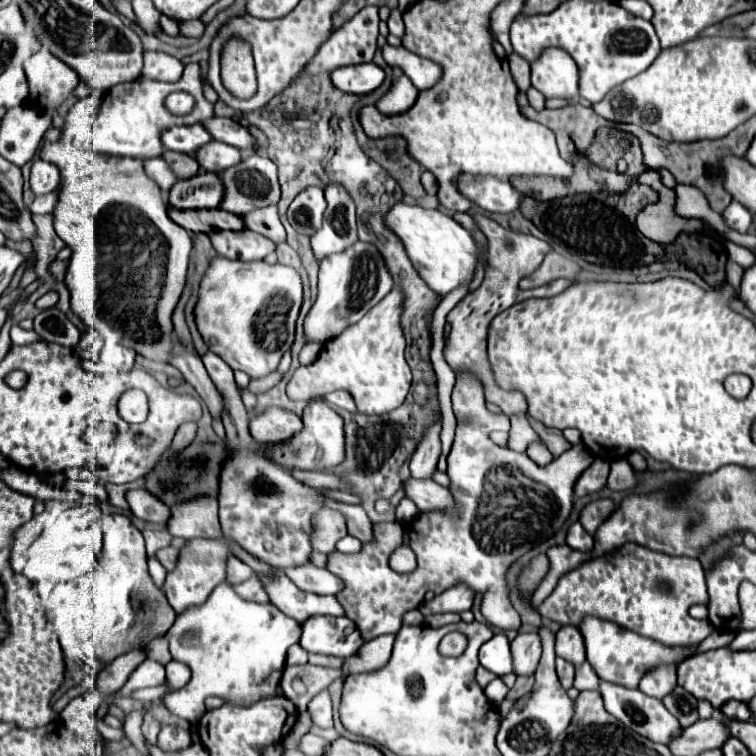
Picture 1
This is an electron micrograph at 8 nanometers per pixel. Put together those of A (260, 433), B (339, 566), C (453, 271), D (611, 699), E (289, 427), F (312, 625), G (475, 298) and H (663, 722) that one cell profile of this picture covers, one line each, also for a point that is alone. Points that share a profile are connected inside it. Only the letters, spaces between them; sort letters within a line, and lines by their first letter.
A E
B
C
D H
F
G

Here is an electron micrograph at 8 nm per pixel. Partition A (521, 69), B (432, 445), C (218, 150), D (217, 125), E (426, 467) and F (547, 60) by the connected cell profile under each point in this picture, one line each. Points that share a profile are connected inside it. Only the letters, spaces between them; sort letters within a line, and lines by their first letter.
A
B E
C
D
F

